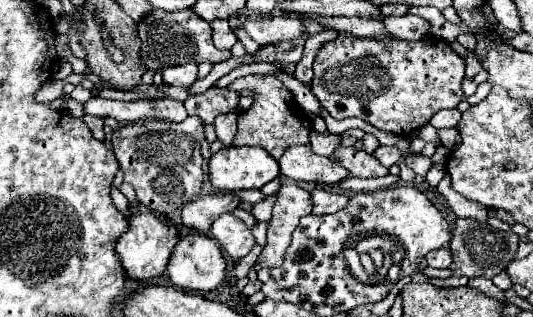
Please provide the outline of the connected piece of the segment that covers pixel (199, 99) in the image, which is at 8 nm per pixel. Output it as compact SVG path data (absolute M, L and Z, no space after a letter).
M210 88L208 92L188 96L184 106L190 116L200 116L204 124L212 124L218 114L230 112L238 106L238 92L228 88Z

